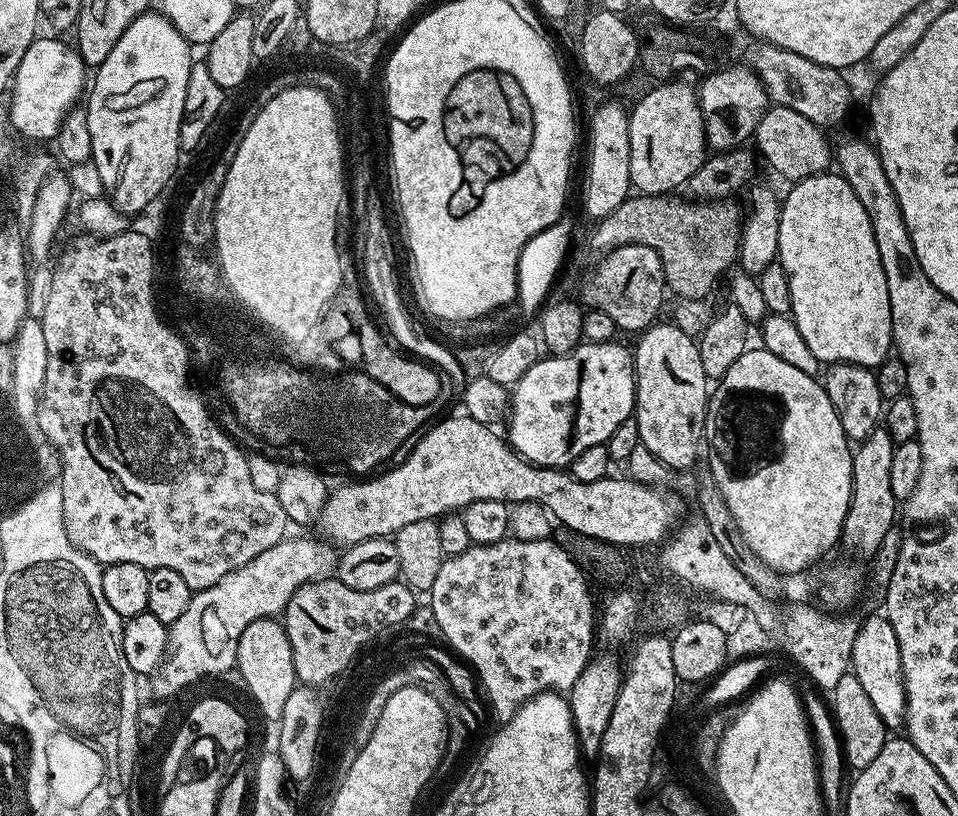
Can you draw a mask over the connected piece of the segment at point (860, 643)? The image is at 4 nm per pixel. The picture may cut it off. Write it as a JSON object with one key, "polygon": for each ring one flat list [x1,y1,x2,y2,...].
{"polygon":[[872,614,861,623,857,637,854,639,850,672,858,678,858,682,862,682,862,687,866,689,870,702,874,702,874,710,878,710,878,716,882,718,885,729,903,729,906,690,904,689,902,654,898,650,898,638,894,635,894,626,890,626,887,616]]}

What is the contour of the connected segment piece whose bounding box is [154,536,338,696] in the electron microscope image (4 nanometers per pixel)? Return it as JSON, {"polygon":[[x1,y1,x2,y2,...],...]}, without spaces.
{"polygon":[[304,536,297,540,285,538,270,546,270,550,262,550,262,554,246,562,246,566,230,570,226,578,218,578,214,586,195,593,182,618,168,628,168,650,154,673,157,690,164,696,172,696,203,676,219,677,235,668,238,638,242,638,242,630,246,630,250,622,258,622,267,616,279,617,294,590,312,580,331,577,335,573,337,559,337,549,323,539,307,540]]}

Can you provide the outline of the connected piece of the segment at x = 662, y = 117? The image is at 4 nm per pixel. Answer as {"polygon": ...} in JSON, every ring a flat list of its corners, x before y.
{"polygon":[[660,82,636,105,628,117,632,188,646,196,662,196,683,189,706,159,704,119,697,89,688,82]]}

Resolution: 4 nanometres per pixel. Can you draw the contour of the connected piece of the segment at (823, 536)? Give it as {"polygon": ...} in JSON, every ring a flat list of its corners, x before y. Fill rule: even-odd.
{"polygon":[[762,346,749,347,748,351,742,354,742,358,738,358,738,362,734,362,734,366,730,366,730,370,726,370,723,378,711,389,708,397,708,417,704,423,704,438,714,482,717,483,722,498,726,500,730,513,734,514,734,519,746,544,763,563,781,574,804,572,815,560,822,559,835,544,841,543,846,514,850,510,852,501,852,453,854,448,847,434,842,430,842,422,826,394,823,383,816,376,798,370,798,366,790,366,790,362,782,362,782,358,770,354]]}

